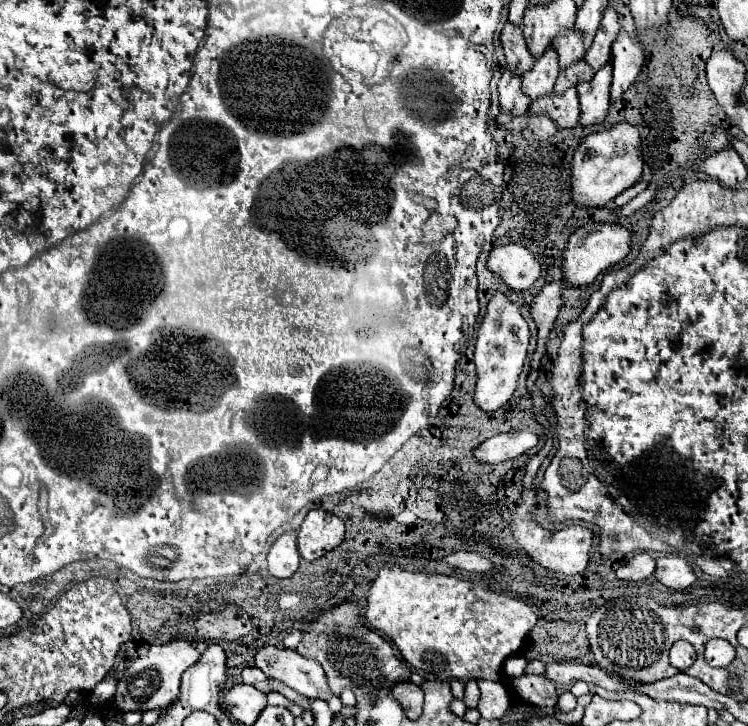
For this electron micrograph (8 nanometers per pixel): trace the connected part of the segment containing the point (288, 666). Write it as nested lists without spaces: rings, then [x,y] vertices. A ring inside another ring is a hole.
[[[265,646],[255,654],[255,666],[267,678],[281,680],[309,700],[325,700],[329,708],[331,700],[337,698],[327,688],[321,664],[313,658],[301,656],[297,650],[279,650],[277,646]]]

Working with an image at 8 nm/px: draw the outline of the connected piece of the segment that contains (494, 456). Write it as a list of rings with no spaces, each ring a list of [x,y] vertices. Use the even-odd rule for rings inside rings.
[[[529,430],[521,432],[505,432],[497,434],[485,442],[481,442],[475,450],[473,456],[481,464],[501,464],[505,460],[513,460],[521,454],[525,454],[529,448],[537,446],[537,436]]]

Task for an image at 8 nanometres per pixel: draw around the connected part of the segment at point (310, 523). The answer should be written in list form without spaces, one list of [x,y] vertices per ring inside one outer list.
[[[317,508],[307,514],[299,530],[301,558],[313,562],[343,542],[345,524],[335,514]]]

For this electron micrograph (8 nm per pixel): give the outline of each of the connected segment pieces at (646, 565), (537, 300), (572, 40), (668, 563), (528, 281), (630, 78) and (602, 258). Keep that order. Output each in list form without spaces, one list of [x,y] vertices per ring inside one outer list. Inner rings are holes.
[[[641,552],[641,554],[635,554],[627,564],[623,564],[615,572],[615,576],[619,580],[625,580],[625,582],[637,582],[637,580],[651,576],[653,568],[655,568],[655,558],[647,552]]]
[[[555,282],[545,284],[543,290],[531,302],[531,318],[537,324],[539,338],[549,336],[549,332],[553,328],[557,312],[559,312],[559,308],[563,304],[561,290],[563,290],[563,284],[555,284]]]
[[[573,28],[567,36],[557,38],[557,42],[553,42],[553,48],[559,56],[559,68],[565,70],[567,66],[585,56],[585,38]]]
[[[679,556],[657,558],[655,578],[671,590],[685,590],[687,586],[691,586],[695,582],[693,570],[685,562],[685,558],[679,558]]]
[[[519,244],[493,248],[487,260],[487,268],[513,292],[523,292],[531,288],[531,284],[541,276],[539,260],[535,260]]]
[[[621,34],[611,46],[611,66],[613,66],[613,82],[611,82],[611,102],[623,96],[623,92],[635,82],[637,74],[643,68],[643,48],[637,38]]]
[[[587,222],[585,226],[581,226],[571,234],[567,248],[561,254],[563,280],[571,288],[581,288],[585,284],[591,284],[603,270],[623,260],[629,254],[629,250],[631,250],[631,232],[625,226],[613,222]]]

